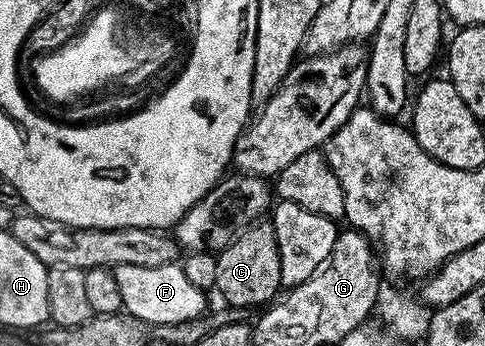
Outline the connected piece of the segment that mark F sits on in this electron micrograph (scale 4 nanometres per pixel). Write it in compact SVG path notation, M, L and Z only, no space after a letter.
M123 264L114 271L119 280L119 290L125 297L124 313L130 314L153 326L170 326L180 322L190 322L206 313L206 291L195 288L187 280L180 265L159 268L138 268L135 264Z

